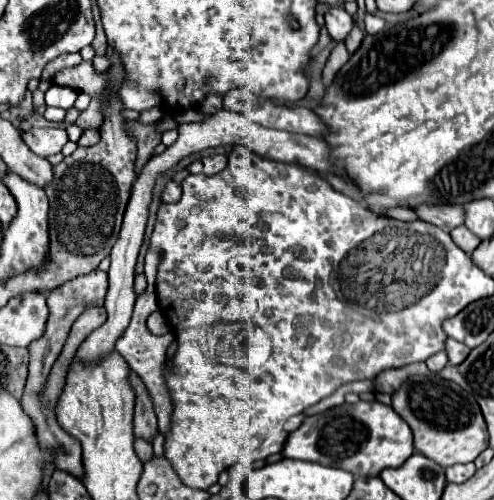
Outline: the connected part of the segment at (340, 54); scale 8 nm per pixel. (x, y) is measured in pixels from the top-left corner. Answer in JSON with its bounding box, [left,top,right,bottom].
[322,42,350,87]

